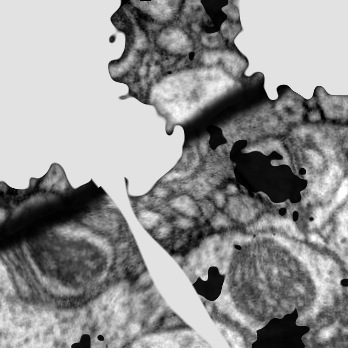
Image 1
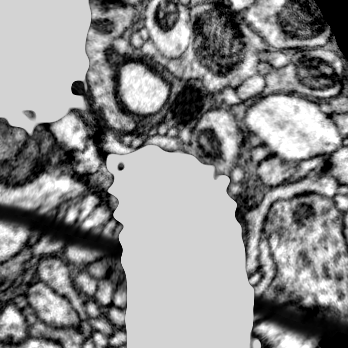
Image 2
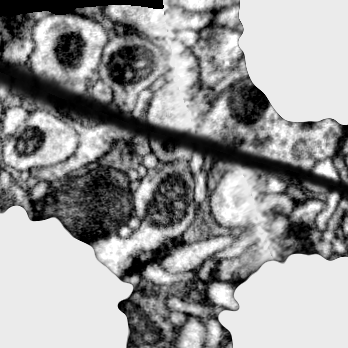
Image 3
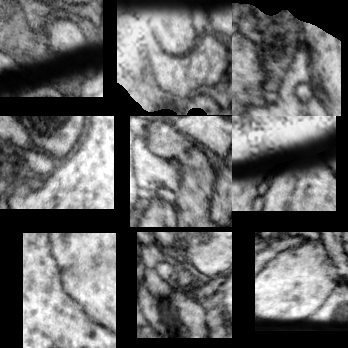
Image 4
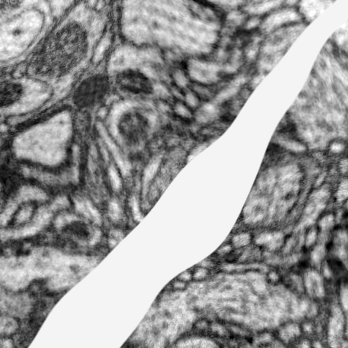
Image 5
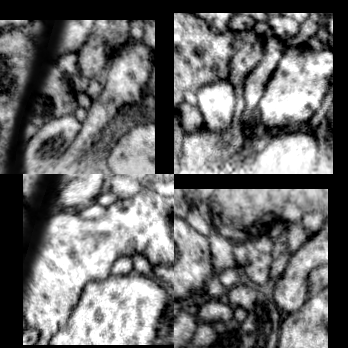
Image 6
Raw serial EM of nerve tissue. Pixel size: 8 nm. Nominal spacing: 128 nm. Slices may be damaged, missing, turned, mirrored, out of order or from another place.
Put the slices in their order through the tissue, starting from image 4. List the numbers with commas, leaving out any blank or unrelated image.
4, 1, 6, 5, 2, 3

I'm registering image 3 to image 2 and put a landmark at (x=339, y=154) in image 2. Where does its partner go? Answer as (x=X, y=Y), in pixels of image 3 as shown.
(x=203, y=66)

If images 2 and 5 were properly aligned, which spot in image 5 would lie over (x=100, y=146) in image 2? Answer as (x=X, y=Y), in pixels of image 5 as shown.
(x=86, y=213)

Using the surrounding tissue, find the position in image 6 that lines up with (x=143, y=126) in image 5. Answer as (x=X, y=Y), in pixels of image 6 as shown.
(x=57, y=146)

